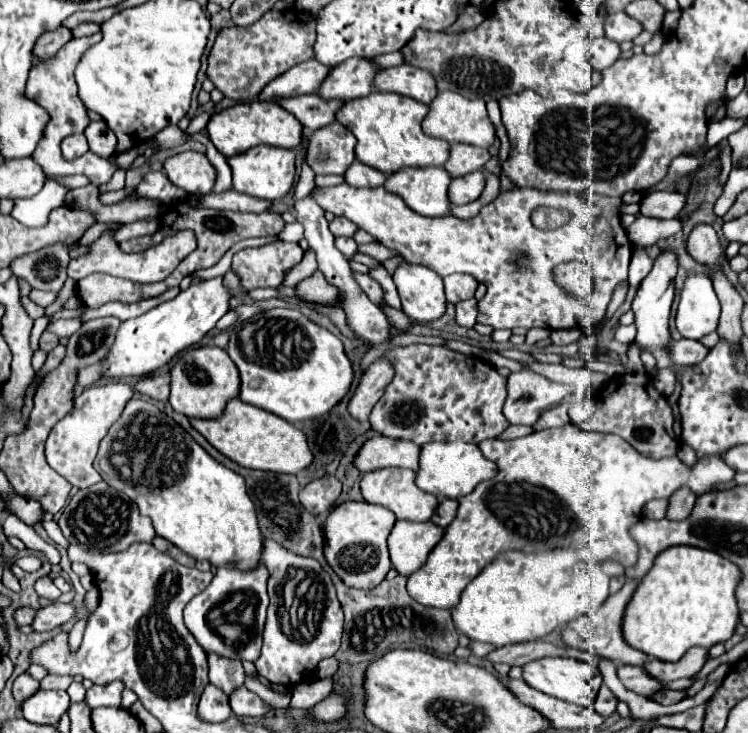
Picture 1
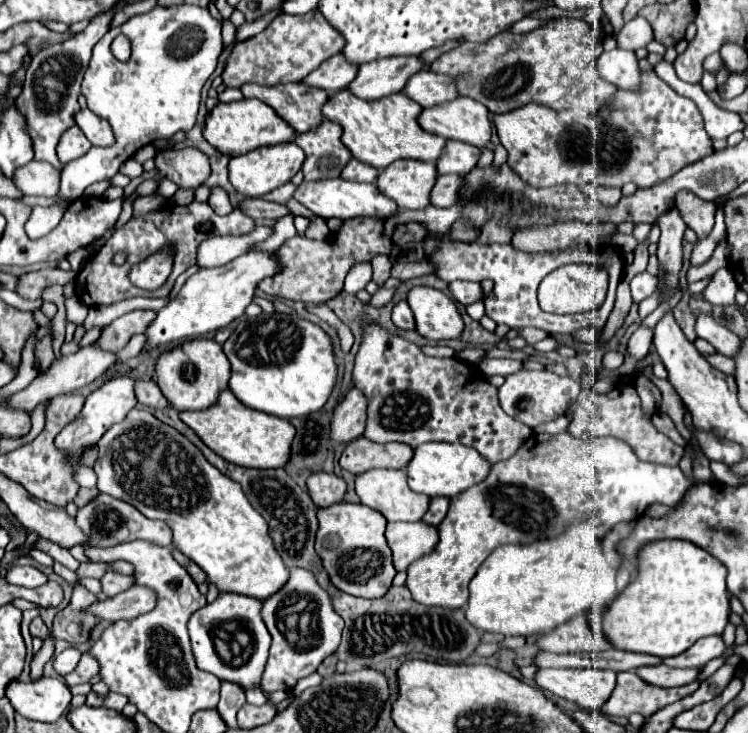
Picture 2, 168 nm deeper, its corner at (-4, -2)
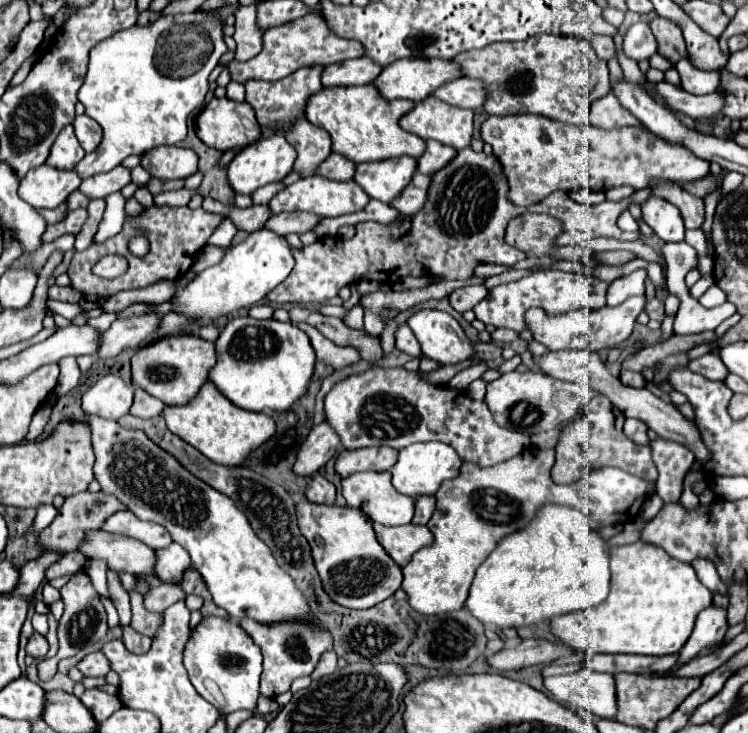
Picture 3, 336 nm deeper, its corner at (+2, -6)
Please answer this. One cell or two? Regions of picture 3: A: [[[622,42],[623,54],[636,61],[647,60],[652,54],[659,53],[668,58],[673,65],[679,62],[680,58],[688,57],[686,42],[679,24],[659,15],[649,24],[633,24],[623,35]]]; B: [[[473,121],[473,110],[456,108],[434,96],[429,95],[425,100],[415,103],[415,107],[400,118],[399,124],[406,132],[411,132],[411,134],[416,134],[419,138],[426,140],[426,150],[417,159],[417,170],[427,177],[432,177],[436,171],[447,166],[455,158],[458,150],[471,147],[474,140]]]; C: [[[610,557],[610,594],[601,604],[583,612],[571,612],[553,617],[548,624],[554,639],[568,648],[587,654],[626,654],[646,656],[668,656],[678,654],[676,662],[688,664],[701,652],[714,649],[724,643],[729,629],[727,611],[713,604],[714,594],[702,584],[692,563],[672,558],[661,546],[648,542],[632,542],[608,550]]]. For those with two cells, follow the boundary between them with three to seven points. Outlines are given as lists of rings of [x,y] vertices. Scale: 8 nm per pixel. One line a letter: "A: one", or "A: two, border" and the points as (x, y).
A: two, border (648, 24), (648, 28), (656, 40), (657, 52)
B: two, border (426, 141), (435, 139), (457, 150)
C: two, border (713, 605), (707, 606), (696, 616), (693, 629), (677, 651), (678, 653)

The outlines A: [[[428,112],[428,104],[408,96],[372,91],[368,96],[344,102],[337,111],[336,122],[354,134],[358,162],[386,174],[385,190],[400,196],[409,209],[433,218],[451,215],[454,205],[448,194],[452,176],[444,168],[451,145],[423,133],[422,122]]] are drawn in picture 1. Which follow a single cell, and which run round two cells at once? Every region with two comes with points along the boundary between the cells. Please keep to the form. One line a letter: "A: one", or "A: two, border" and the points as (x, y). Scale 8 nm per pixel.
A: two, border (443, 167), (405, 167), (394, 174), (386, 175)

